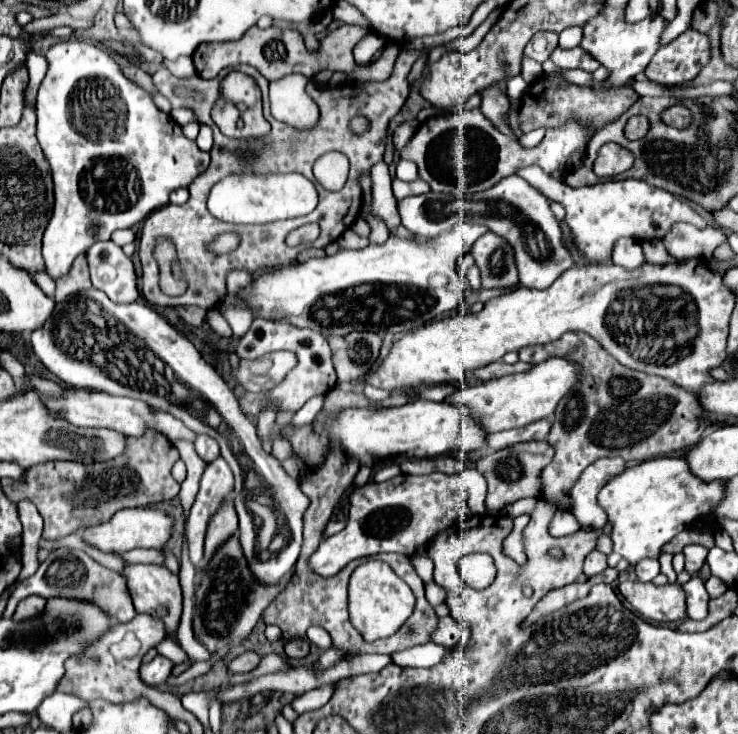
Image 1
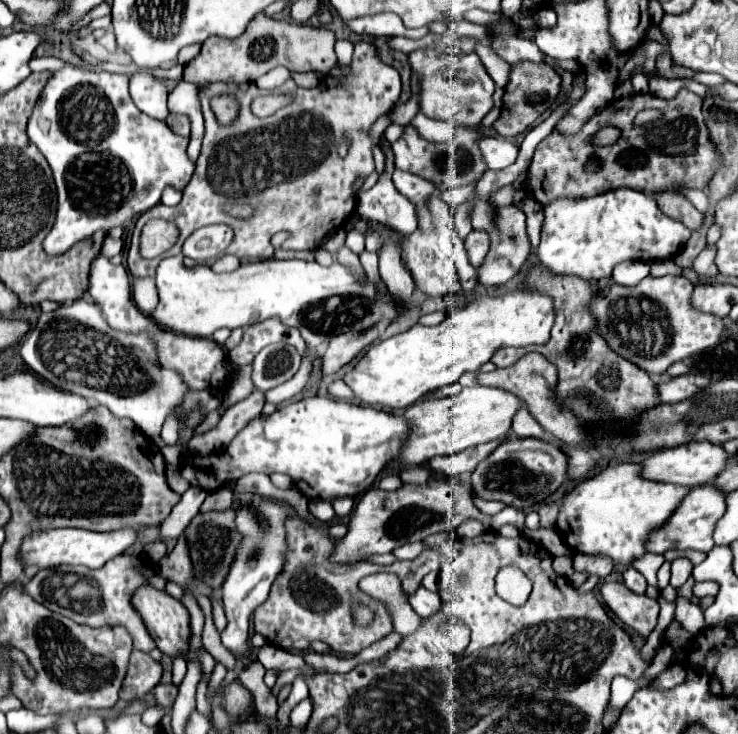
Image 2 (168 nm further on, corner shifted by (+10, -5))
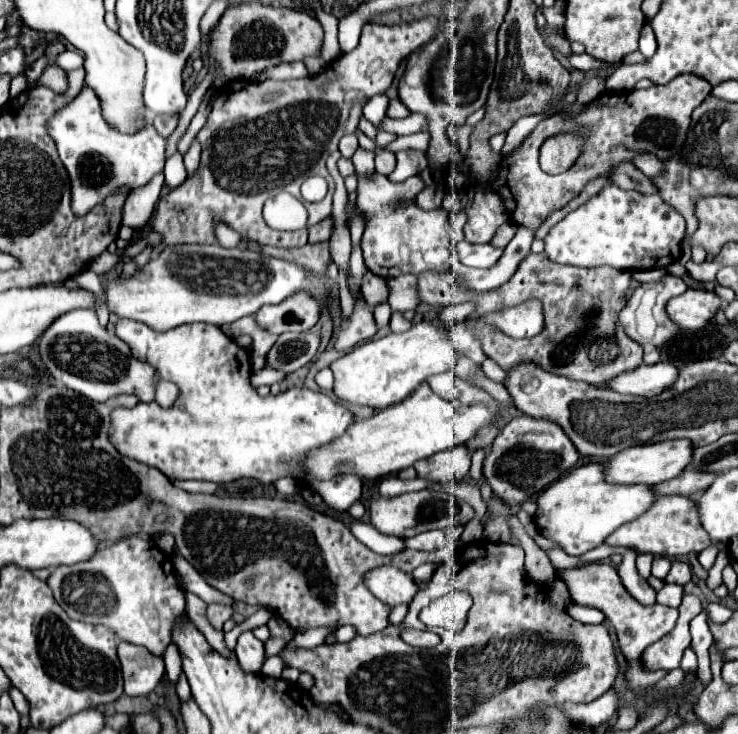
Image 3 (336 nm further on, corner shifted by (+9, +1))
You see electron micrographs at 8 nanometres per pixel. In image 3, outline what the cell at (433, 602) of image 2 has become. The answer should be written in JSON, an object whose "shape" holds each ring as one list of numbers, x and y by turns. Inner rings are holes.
{"shape":[[423,564,423,566,419,566,411,576,413,576,413,580,415,580,417,584,425,584,425,582,431,580,433,572,435,572,435,566,433,566,433,564]]}

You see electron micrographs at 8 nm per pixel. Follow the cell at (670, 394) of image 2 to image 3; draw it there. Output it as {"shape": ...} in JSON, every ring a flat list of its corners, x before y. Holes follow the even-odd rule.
{"shape":[[659,362,653,366,643,364,641,368,635,368,633,372,617,376,611,390,617,390,621,394,635,394,635,396,657,396,659,392,671,388,679,378,679,368,669,362]]}

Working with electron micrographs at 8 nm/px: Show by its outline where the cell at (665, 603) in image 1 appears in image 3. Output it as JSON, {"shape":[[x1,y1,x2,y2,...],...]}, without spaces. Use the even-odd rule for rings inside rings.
{"shape":[[595,562,595,564,585,564,579,568,569,568,569,570,561,572,561,578,565,580,575,604,595,606,609,618,609,624,615,626,615,630,617,630,621,652,629,660,637,660,649,644,659,640,659,636,665,636,675,626,675,620,679,616,677,610,669,608,669,606,637,604,637,600,621,584,619,574,615,568,611,568,611,564]]}

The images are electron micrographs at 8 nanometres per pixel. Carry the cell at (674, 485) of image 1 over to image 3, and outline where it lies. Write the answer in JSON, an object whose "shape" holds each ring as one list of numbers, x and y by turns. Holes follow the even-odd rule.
{"shape":[[589,462,571,470,539,494,539,510,533,520,543,536,561,544,567,554,579,556,603,544,619,526,645,514,657,498,649,484,609,484,605,480,605,464]]}

